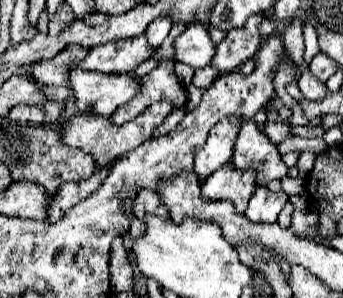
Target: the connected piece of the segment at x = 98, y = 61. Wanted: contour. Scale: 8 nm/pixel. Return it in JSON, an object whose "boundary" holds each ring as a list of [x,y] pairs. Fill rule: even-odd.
{"boundary":[[[141,34],[137,38],[121,38],[117,42],[107,42],[89,50],[87,58],[75,62],[81,70],[101,70],[107,74],[127,74],[135,70],[141,62],[149,60],[155,48],[149,46],[147,38]]]}

